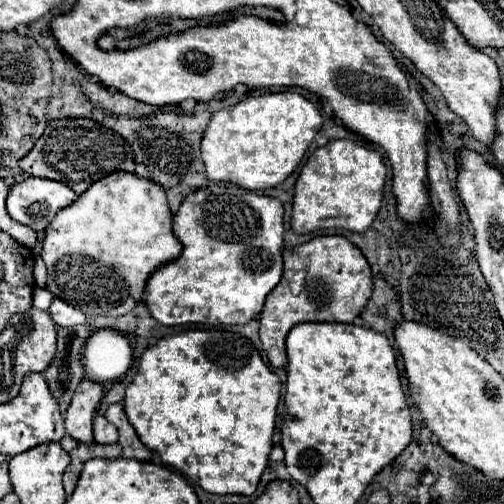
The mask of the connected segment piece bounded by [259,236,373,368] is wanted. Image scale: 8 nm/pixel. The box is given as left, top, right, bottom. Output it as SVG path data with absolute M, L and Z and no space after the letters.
M317 236L283 252L283 278L261 312L259 338L275 368L287 366L285 338L301 322L353 322L371 296L371 268L361 250L343 236Z

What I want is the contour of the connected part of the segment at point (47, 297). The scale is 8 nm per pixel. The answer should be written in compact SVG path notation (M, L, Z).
M35 288L35 292L33 292L33 306L35 308L41 308L41 310L49 310L49 306L51 306L51 302L53 302L53 294L47 290L47 288Z

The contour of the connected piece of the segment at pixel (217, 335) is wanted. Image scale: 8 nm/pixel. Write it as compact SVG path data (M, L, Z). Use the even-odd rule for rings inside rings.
M187 330L161 338L141 354L139 372L127 388L123 408L141 442L205 492L251 496L273 448L279 390L279 376L267 368L245 336L229 330Z

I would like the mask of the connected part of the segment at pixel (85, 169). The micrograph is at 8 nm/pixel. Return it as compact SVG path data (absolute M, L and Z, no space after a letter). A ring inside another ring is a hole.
M63 118L51 120L45 128L43 136L35 142L33 150L19 160L19 166L29 176L59 180L75 190L75 194L83 194L93 182L113 174L113 172L133 172L135 162L131 148L127 142L115 134L113 130L99 126L87 118Z

